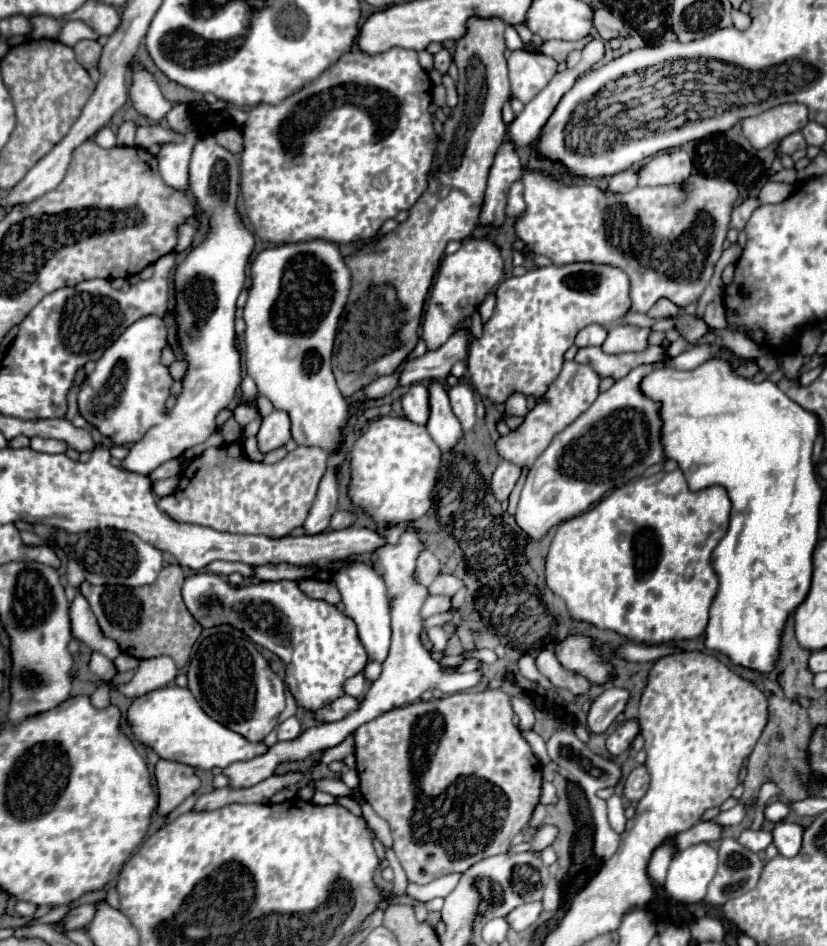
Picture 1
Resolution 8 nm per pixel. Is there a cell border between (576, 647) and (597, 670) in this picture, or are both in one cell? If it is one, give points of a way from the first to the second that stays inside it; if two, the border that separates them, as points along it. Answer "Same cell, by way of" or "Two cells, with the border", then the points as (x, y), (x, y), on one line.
Same cell, by way of (582, 662)

